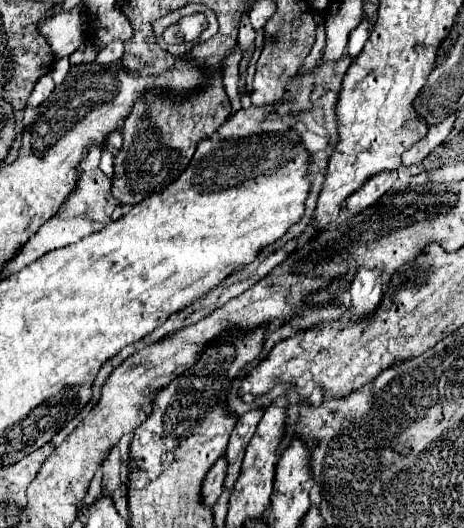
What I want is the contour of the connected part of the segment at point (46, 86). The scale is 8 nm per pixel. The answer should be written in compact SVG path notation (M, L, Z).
M49 74L42 76L30 94L26 108L33 106L39 106L40 103L44 102L52 94L55 83Z

